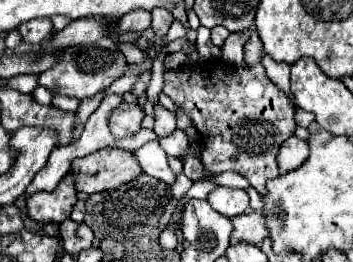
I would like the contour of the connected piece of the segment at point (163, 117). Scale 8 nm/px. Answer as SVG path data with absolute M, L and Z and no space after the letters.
M159 102L155 104L155 124L153 124L153 132L163 138L169 136L176 129L176 115L163 108Z

